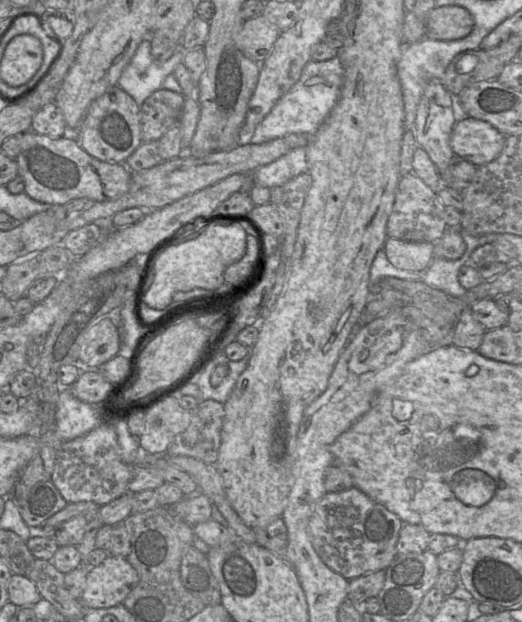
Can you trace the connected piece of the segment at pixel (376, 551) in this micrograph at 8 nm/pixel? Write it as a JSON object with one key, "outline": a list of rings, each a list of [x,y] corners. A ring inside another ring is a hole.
{"outline":[[[356,487],[325,493],[308,523],[312,545],[322,561],[347,580],[386,570],[397,555],[396,544],[405,523],[385,505]]]}

